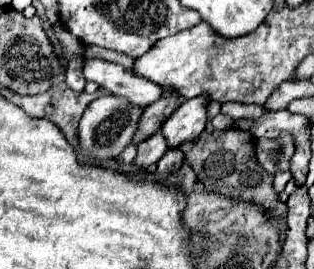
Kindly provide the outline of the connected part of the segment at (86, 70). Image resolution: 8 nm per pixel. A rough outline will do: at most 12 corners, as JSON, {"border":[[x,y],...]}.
{"border":[[83,60],[83,76],[135,106],[161,98],[159,84],[105,60]]}

